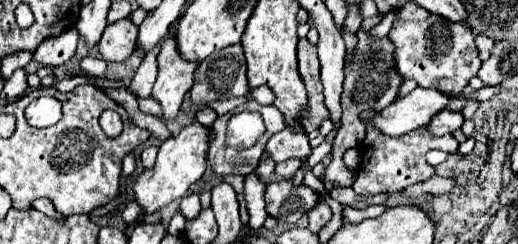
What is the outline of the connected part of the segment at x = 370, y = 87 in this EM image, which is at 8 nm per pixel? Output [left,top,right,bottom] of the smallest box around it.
[320,29,402,186]

